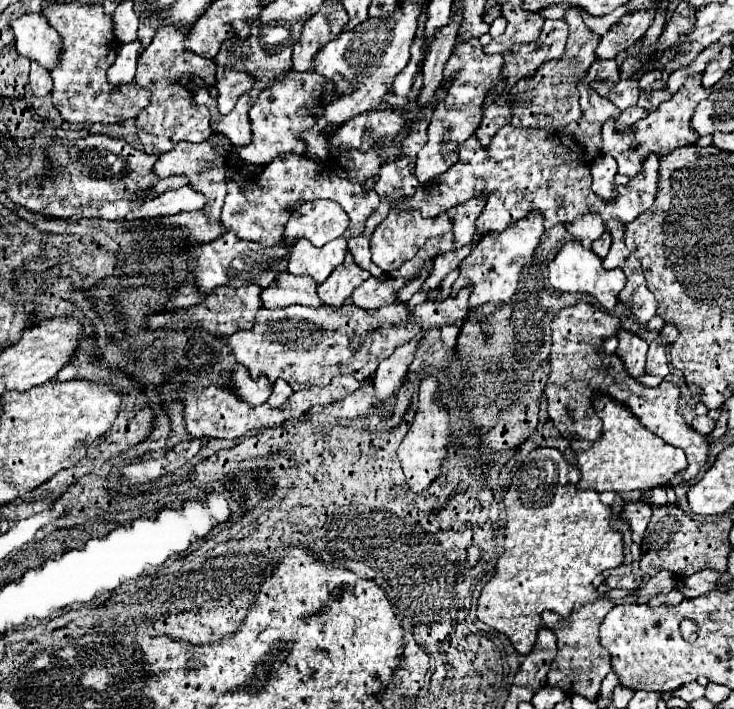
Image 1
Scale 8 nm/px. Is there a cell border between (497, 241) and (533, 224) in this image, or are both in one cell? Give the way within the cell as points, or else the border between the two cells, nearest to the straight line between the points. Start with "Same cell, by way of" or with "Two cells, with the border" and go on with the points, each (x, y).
Same cell, by way of (517, 241)

